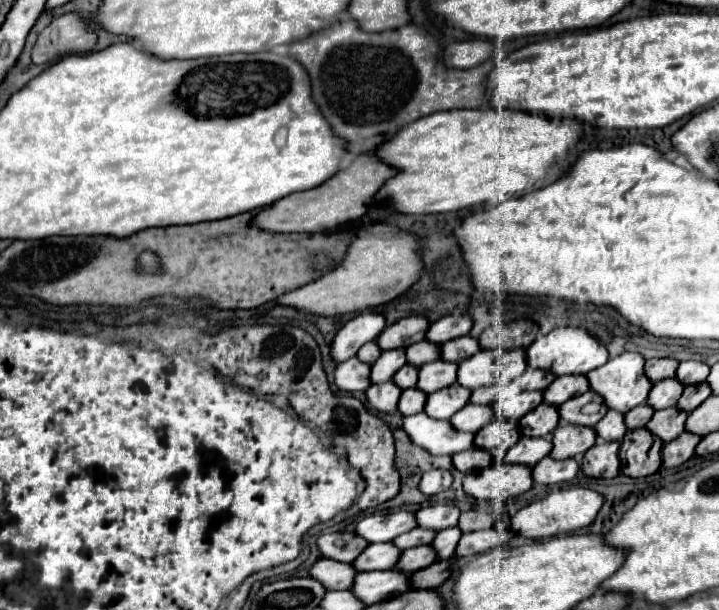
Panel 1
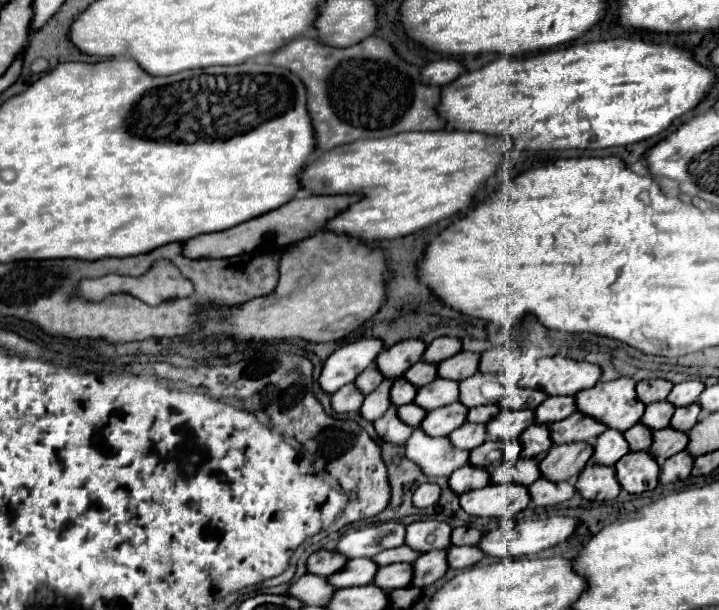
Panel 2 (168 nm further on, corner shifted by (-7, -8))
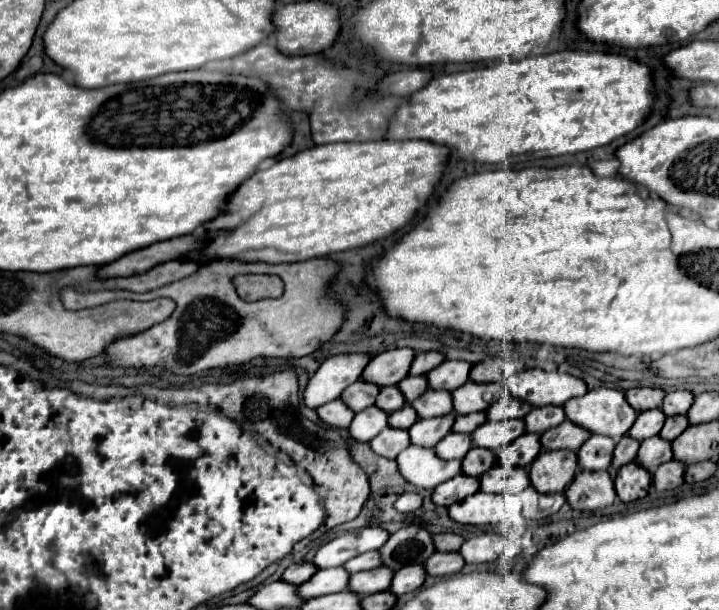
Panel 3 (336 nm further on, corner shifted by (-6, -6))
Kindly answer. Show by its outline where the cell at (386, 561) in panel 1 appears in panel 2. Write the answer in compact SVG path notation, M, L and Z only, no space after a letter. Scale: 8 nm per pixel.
M350 559L350 561L344 563L344 569L332 573L328 577L328 581L336 589L368 585L368 583L372 583L372 579L376 575L376 569L378 569L378 565L372 563L370 559Z

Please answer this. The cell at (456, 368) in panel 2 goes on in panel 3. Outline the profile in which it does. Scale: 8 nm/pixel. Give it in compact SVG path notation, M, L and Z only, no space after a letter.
M443 361L427 375L427 381L431 389L453 391L461 387L465 381L469 381L469 371L471 371L471 363L467 361Z

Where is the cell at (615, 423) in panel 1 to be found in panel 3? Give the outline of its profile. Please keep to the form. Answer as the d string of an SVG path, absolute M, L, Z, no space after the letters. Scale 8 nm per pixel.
M591 435L587 439L587 443L583 443L583 447L577 451L577 459L579 465L587 471L599 471L599 469L609 469L611 461L613 461L613 449L615 449L615 441L611 437L605 435Z

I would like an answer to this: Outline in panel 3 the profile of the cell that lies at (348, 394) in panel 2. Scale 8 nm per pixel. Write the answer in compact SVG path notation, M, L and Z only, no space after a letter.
M341 397L335 399L335 401L325 403L323 407L317 409L317 413L319 413L319 417L321 417L327 425L337 427L337 429L345 429L345 427L349 427L349 425L351 425L351 419L355 417L355 413L343 403Z

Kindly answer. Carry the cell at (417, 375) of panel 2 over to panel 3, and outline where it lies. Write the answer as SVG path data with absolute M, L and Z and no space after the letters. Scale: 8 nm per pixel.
M407 375L397 387L401 389L401 393L405 395L405 399L409 403L411 399L417 399L423 391L427 391L429 383L427 383L425 375Z

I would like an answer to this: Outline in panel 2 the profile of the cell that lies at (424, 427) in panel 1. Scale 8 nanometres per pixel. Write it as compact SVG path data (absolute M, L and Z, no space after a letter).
M414 429L406 443L406 457L414 461L426 477L448 477L468 463L468 451L454 449L446 437L428 437Z

